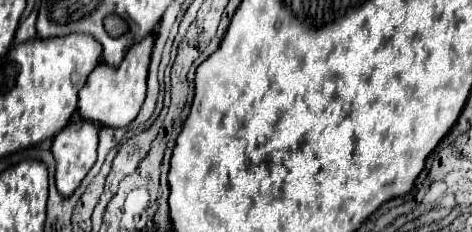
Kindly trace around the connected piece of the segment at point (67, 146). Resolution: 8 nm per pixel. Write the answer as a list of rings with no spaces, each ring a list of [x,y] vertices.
[[[91,120],[69,122],[55,138],[51,152],[57,162],[57,190],[71,196],[97,158],[97,130]]]

